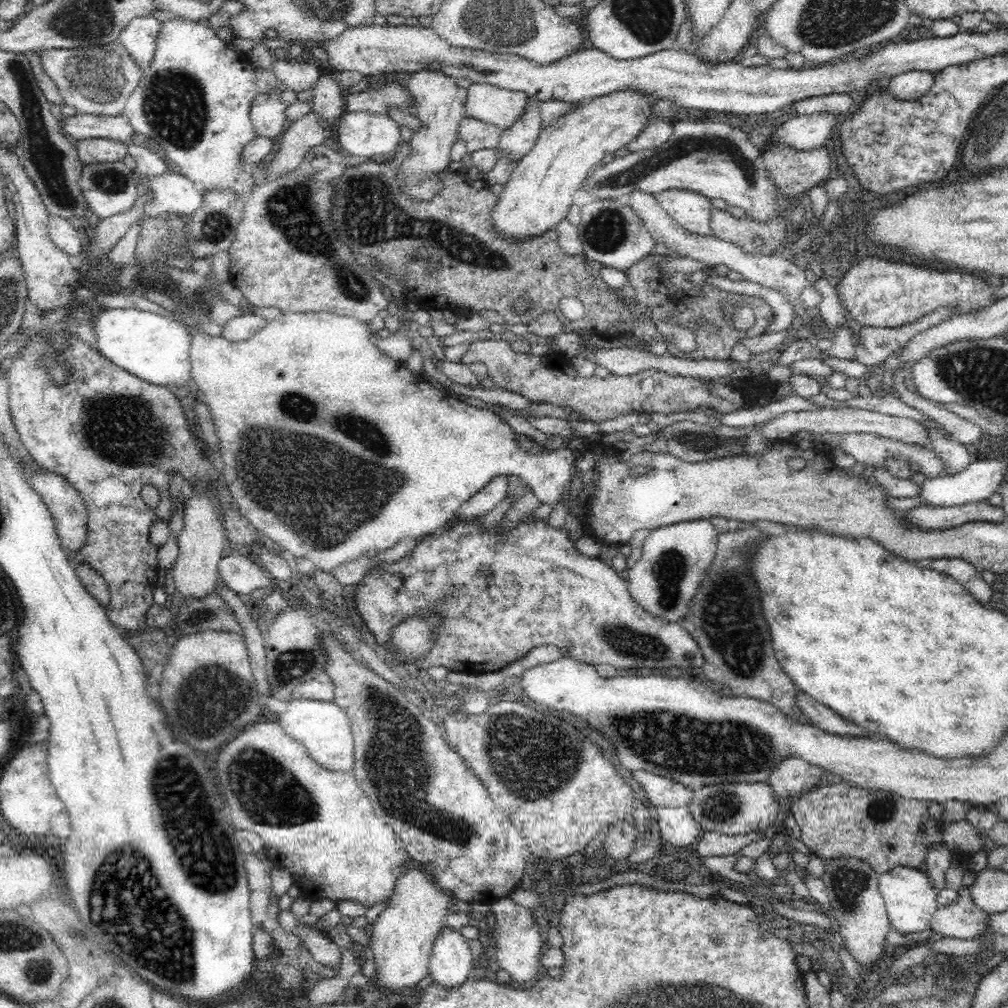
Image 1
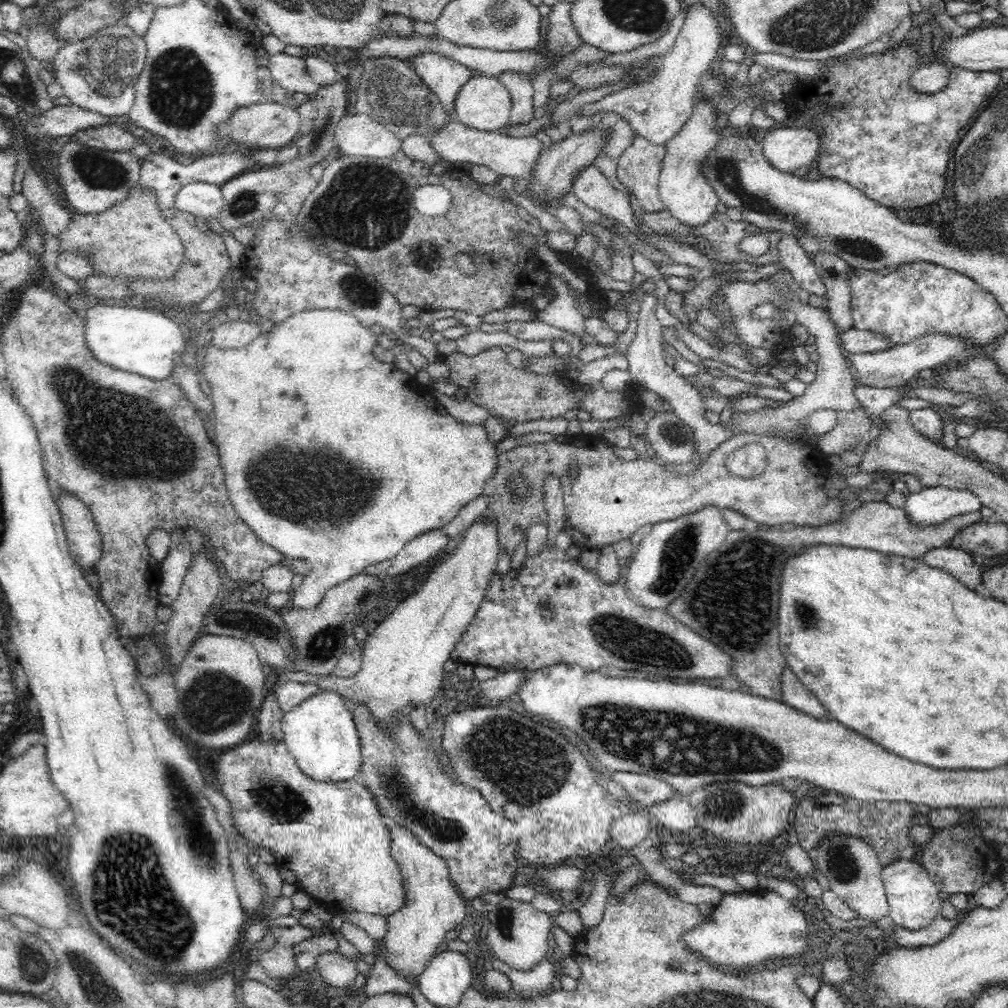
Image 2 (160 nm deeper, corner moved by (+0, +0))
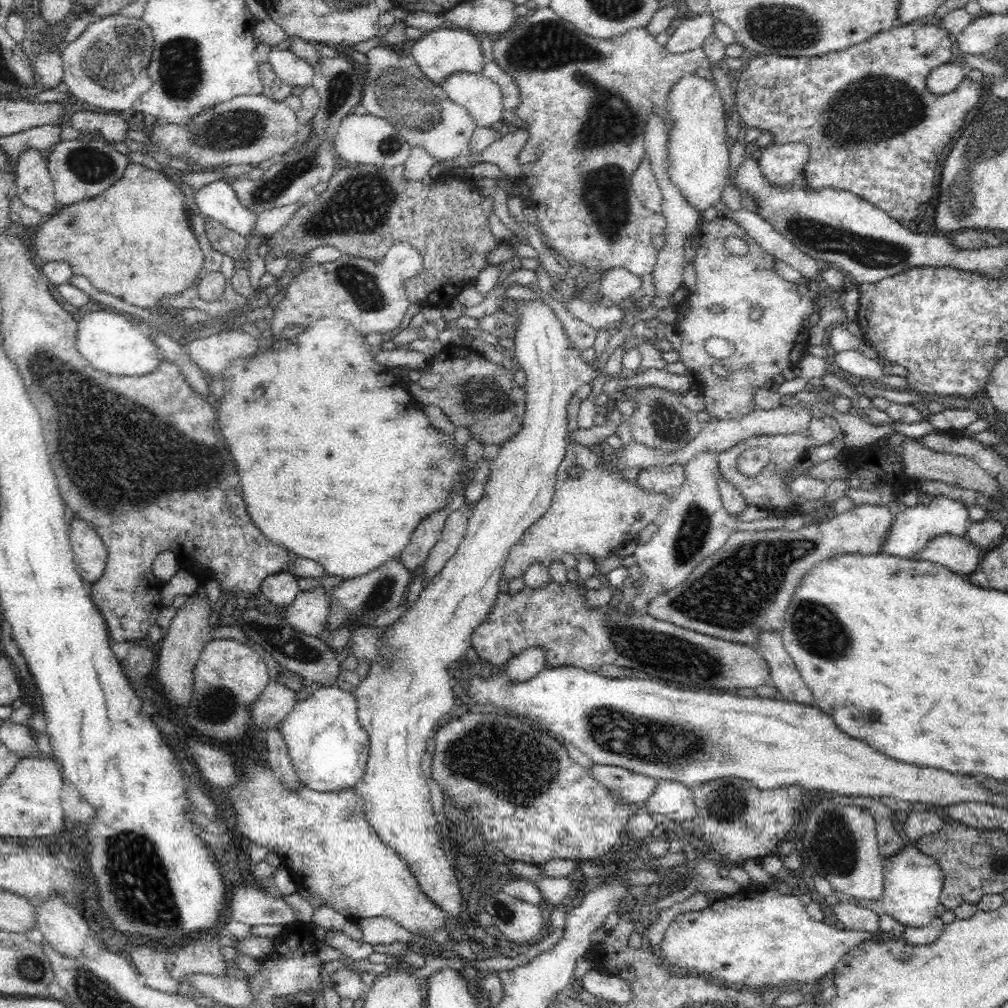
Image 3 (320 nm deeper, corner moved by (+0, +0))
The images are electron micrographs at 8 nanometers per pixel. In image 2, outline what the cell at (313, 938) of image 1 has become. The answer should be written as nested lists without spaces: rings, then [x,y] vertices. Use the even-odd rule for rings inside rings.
[[[338,950],[321,954],[315,966],[324,982],[339,991],[353,986],[358,975],[357,961],[346,957]]]

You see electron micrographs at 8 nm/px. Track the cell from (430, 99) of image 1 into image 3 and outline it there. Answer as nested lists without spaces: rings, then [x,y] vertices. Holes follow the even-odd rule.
[[[442,25],[429,33],[423,34],[414,44],[410,56],[431,81],[440,84],[448,74],[454,74],[454,72],[462,72],[463,70],[464,72],[480,73],[486,60],[480,38],[470,31],[462,30],[462,28]]]

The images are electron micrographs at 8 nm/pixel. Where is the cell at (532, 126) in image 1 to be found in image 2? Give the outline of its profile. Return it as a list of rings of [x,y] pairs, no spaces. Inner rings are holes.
[[[498,72],[494,78],[498,79],[510,93],[511,113],[507,124],[528,123],[532,118],[532,81],[529,76],[521,72]]]

